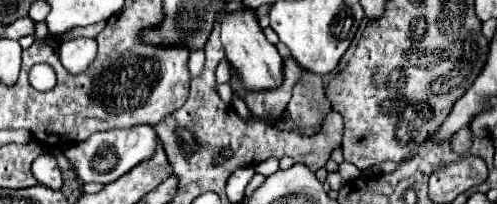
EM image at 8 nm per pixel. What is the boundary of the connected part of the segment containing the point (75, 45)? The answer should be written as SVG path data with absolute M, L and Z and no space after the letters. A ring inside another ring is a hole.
M75 38L75 40L67 40L61 44L59 48L59 58L61 64L71 72L71 74L79 74L85 72L89 68L89 64L95 60L97 56L97 42L91 38Z

